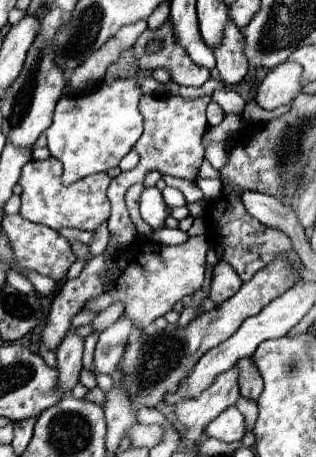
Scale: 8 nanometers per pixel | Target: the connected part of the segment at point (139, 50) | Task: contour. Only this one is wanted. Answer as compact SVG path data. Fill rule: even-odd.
M169 21L157 31L145 29L143 35L137 39L137 43L133 45L133 53L139 59L140 69L169 69L171 71L171 79L177 85L203 87L203 83L211 77L209 69L193 69L195 65L189 59L189 55L183 51L183 47L179 47L175 43L173 29L171 29ZM149 41L161 41L161 51L148 53L145 46Z

